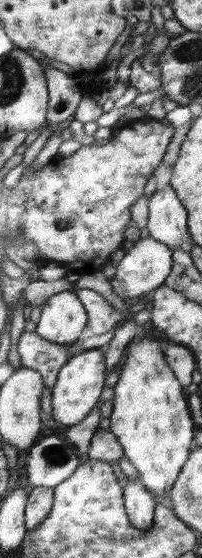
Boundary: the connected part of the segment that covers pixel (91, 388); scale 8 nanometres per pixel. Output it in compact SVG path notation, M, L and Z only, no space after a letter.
M107 346L77 350L63 366L51 391L52 415L55 422L62 425L76 425L86 419L88 412L94 408L94 404L98 402L104 390L104 372L106 372L104 352L106 349Z

